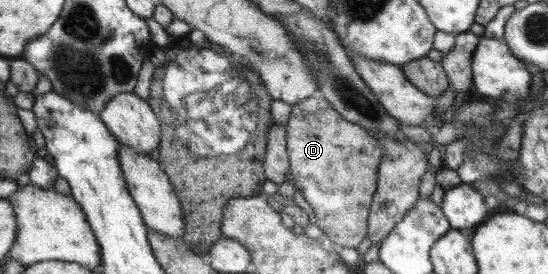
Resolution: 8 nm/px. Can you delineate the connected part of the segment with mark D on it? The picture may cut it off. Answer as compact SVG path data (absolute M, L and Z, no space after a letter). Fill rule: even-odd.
M314 95L292 105L285 124L285 147L291 184L299 190L313 210L315 225L325 234L334 247L362 249L367 236L367 219L375 192L377 167L383 154L381 145L363 127L341 118L321 95Z

